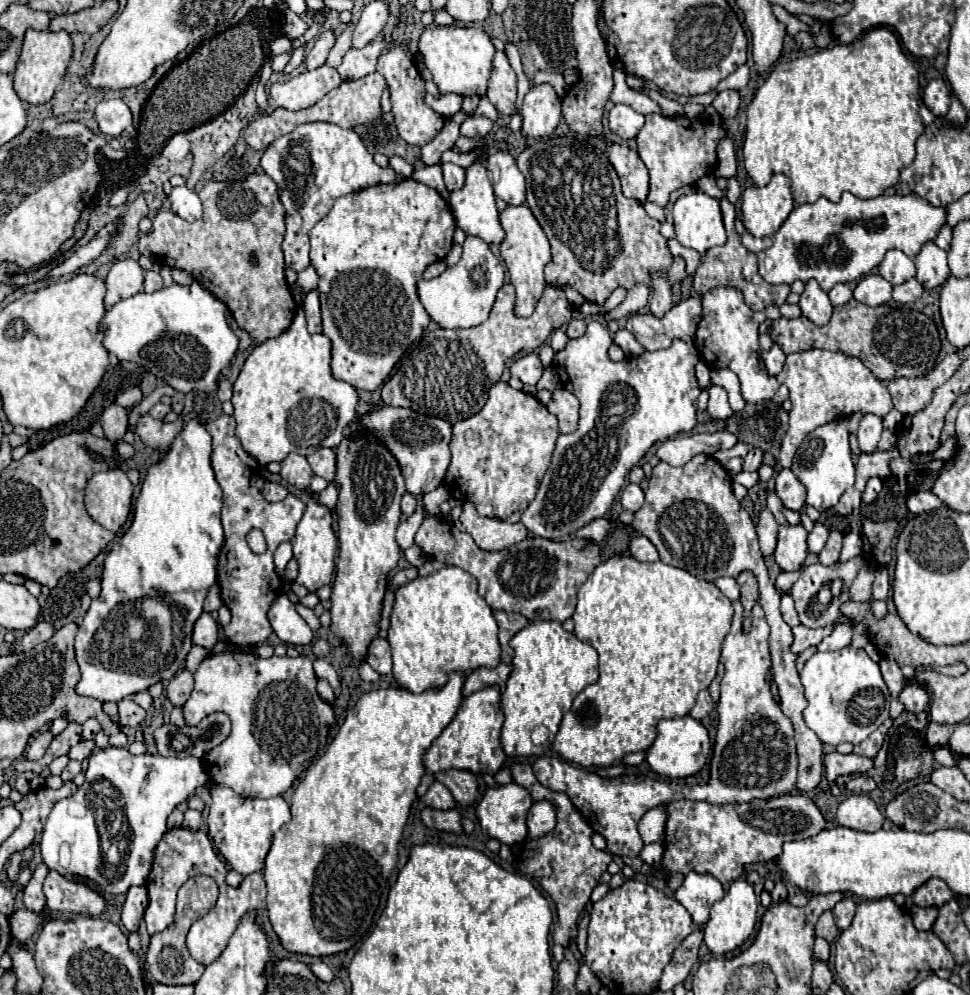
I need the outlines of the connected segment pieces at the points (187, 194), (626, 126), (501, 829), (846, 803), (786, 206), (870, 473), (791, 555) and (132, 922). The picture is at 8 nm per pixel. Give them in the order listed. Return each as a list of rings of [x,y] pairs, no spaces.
[[[174,187],[168,195],[168,201],[172,205],[170,209],[186,221],[196,221],[202,217],[202,201],[196,195],[196,191],[188,187]]]
[[[614,105],[608,113],[608,123],[616,135],[620,135],[622,139],[632,139],[642,129],[644,115],[636,113],[628,105]]]
[[[508,783],[508,785],[496,785],[496,787],[488,787],[482,795],[482,799],[476,805],[476,817],[480,823],[480,829],[492,837],[498,839],[500,843],[506,845],[514,845],[526,839],[528,829],[526,829],[526,813],[532,805],[532,797],[530,793],[518,785],[518,783]]]
[[[850,795],[838,805],[836,820],[842,827],[854,831],[878,831],[884,823],[884,815],[870,797]]]
[[[774,175],[766,187],[748,187],[740,197],[740,215],[754,237],[774,235],[794,209],[790,179]]]
[[[896,449],[886,451],[886,453],[876,451],[876,453],[870,453],[870,455],[862,453],[860,459],[858,459],[858,465],[856,465],[856,483],[854,483],[850,493],[854,493],[854,495],[862,493],[868,479],[872,479],[872,477],[880,477],[880,479],[890,477],[890,473],[892,473],[890,471],[890,461],[896,459],[896,457],[898,457]]]
[[[802,525],[780,527],[774,559],[782,571],[798,571],[802,567],[802,563],[808,555],[806,537],[808,537],[808,533],[804,531]]]
[[[132,887],[126,893],[126,901],[122,907],[122,923],[128,931],[138,931],[138,923],[148,907],[148,891],[146,887]]]

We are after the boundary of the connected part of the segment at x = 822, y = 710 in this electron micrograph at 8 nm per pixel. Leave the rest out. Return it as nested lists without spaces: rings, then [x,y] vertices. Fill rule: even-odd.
[[[844,647],[840,651],[818,651],[804,663],[800,679],[808,701],[804,721],[822,743],[836,747],[848,741],[858,745],[888,719],[890,691],[880,675],[878,663],[874,663],[864,649]]]

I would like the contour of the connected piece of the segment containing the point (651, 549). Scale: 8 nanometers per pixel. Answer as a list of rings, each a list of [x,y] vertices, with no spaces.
[[[638,535],[638,537],[634,537],[634,539],[630,541],[630,553],[632,553],[638,561],[648,561],[648,563],[658,561],[658,551],[656,551],[656,547],[654,547],[646,537],[642,537],[642,535]]]

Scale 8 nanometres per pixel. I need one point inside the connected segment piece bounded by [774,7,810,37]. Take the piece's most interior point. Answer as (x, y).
(792, 24)

